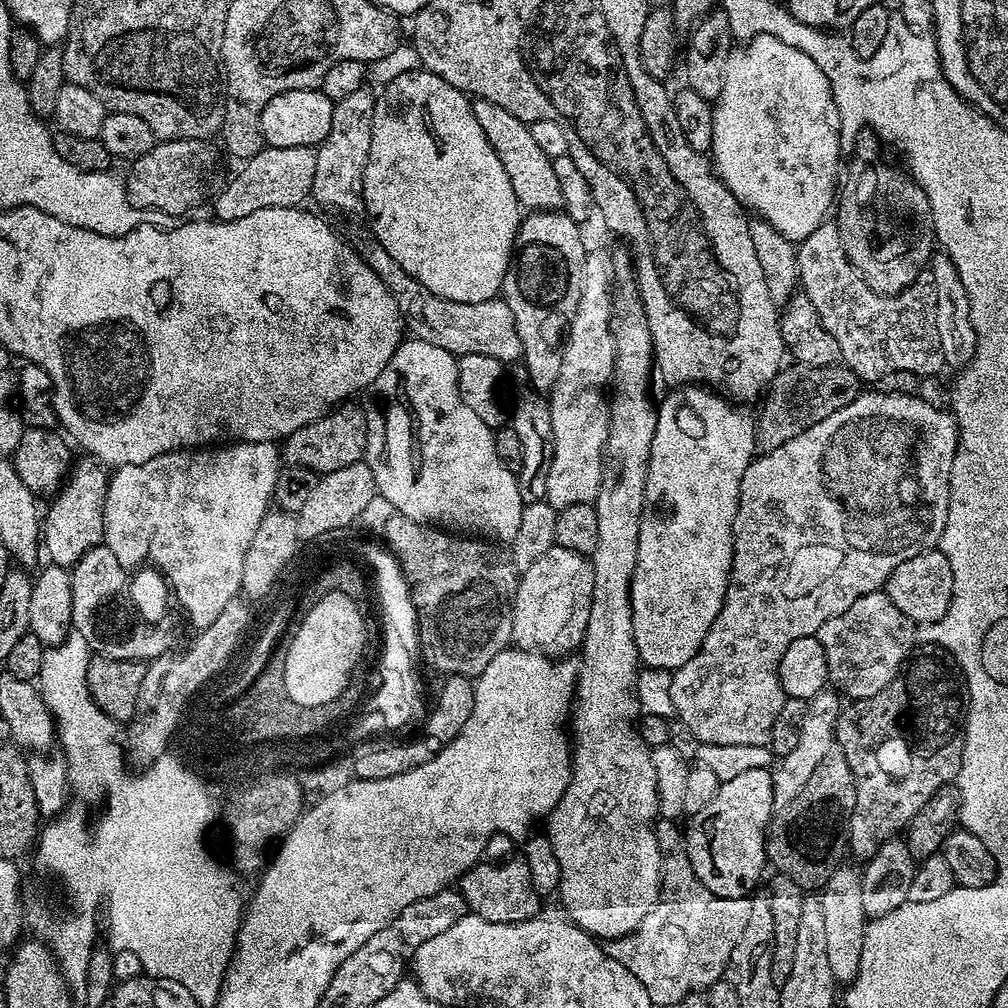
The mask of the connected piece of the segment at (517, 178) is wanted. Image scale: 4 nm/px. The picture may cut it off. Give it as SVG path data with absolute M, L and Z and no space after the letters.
M473 99L472 113L474 118L478 118L490 146L494 146L494 154L498 154L498 162L502 162L502 170L506 170L510 186L514 186L514 194L521 209L533 212L555 212L563 209L562 190L554 175L552 157L542 154L542 150L534 142L529 125L510 114L510 110L502 110L502 106L494 106L494 102L485 100Z

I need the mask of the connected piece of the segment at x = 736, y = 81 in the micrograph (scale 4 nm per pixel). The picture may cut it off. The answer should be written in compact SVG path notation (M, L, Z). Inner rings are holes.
M765 32L758 34L743 46L733 47L730 52L725 66L725 74L722 78L721 94L714 101L712 113L714 114L714 138L712 139L710 159L715 175L719 176L720 181L732 191L734 198L738 198L738 202L744 205L749 213L755 214L770 226L774 226L774 230L778 230L778 234L782 234L787 240L799 242L810 234L814 234L816 227L825 223L827 216L824 215L827 212L829 215L830 209L837 199L838 177L842 172L842 160L840 164L840 155L842 155L840 119L830 90L830 82L826 78L826 74L822 74L818 64L794 46L786 46L786 42L782 42Z

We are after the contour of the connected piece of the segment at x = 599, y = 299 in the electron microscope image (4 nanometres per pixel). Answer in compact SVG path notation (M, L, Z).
M596 248L587 253L582 266L582 290L578 306L560 349L562 366L558 366L558 378L547 393L550 423L554 426L554 458L550 462L550 475L546 477L546 494L544 499L550 506L562 509L566 506L591 504L596 499L602 486L604 473L604 447L608 441L608 405L606 389L612 379L616 365L616 347L612 337L612 298L614 295L614 277L612 274L613 253Z

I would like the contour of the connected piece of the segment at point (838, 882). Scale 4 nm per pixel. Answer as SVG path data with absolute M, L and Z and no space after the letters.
M841 866L830 874L830 878L819 893L822 914L826 925L826 955L830 961L830 971L834 973L837 985L847 986L858 974L862 962L862 942L866 917L862 906L862 872L859 867Z

